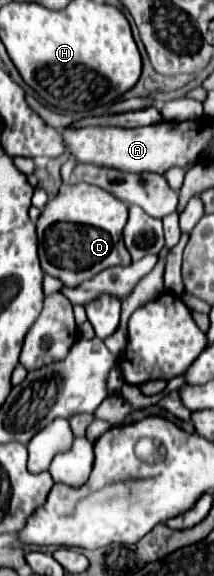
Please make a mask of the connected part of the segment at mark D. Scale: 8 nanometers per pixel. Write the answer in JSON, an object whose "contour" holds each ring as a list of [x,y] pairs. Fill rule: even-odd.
{"contour":[[[63,184],[59,194],[47,202],[37,220],[39,260],[45,274],[59,278],[65,286],[79,286],[111,266],[129,266],[131,256],[123,244],[127,204],[91,184]]]}

